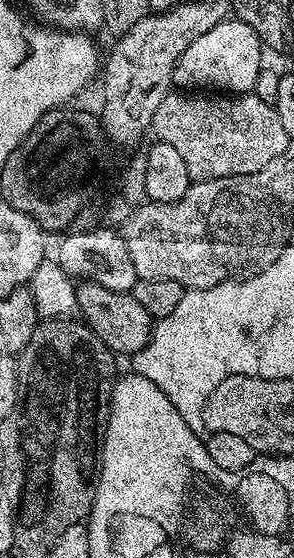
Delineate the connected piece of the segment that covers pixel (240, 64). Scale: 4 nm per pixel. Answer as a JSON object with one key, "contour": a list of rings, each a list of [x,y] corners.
{"contour":[[[224,20],[217,24],[215,28],[205,31],[203,35],[197,36],[195,40],[176,60],[174,66],[173,82],[179,88],[207,88],[203,86],[212,86],[215,92],[234,92],[235,94],[244,94],[256,89],[255,81],[259,78],[259,65],[263,62],[265,47],[259,41],[257,32],[249,28],[249,24],[238,20]]]}

